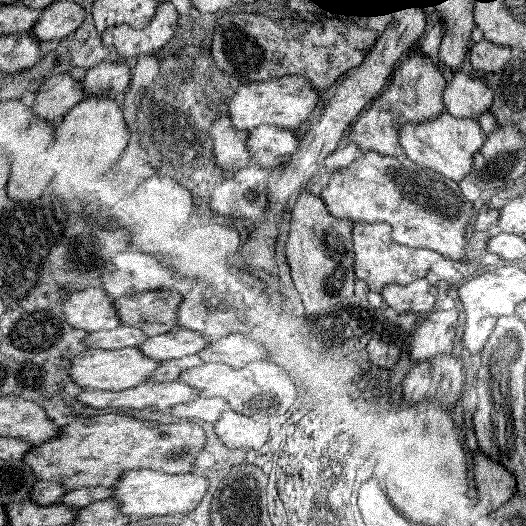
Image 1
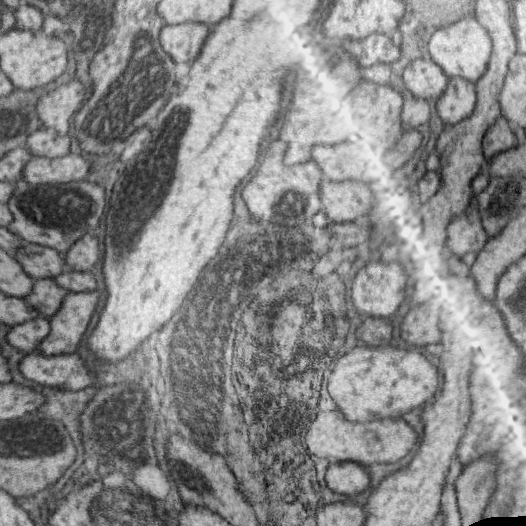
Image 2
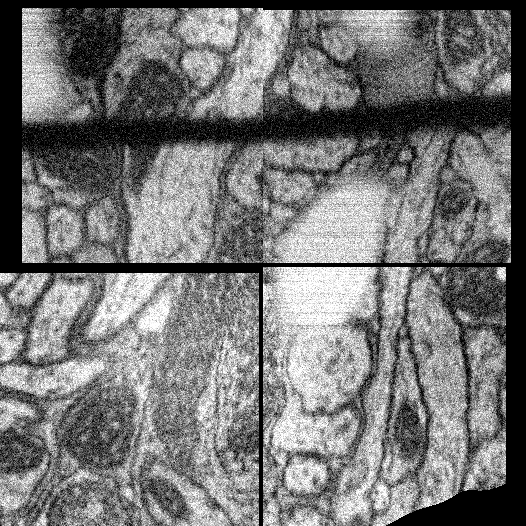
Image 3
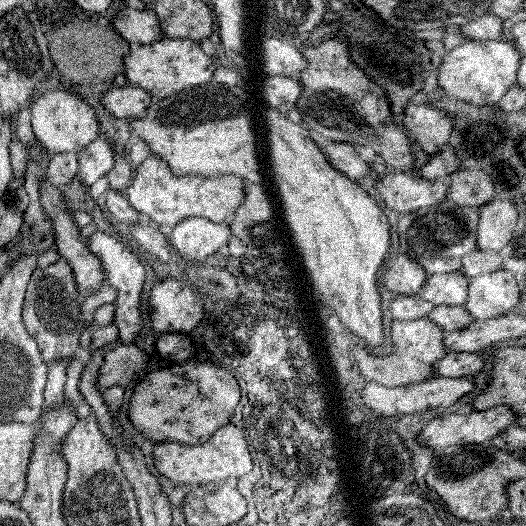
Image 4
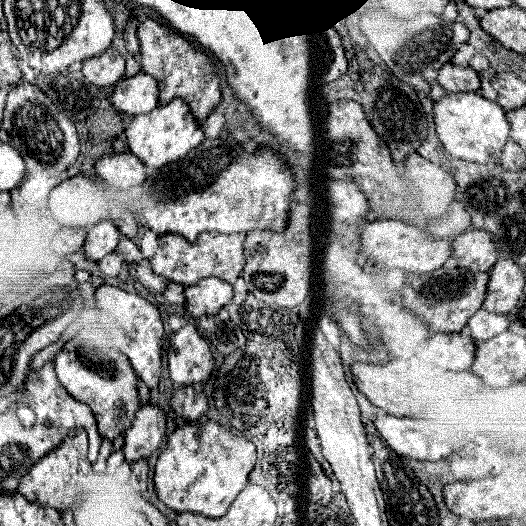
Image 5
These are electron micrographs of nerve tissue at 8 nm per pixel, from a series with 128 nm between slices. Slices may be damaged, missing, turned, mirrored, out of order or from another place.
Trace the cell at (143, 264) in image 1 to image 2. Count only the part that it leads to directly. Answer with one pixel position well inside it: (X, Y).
(9, 168)

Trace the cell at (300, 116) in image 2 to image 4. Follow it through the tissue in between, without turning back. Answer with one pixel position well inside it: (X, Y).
(212, 130)

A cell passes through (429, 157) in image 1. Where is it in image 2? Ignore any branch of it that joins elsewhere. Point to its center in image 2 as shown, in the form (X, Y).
(357, 12)

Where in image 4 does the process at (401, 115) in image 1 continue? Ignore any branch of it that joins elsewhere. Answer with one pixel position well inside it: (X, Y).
(184, 15)

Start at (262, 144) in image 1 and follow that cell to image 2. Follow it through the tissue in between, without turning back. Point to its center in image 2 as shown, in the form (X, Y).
(184, 41)

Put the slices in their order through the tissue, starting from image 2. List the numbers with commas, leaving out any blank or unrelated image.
2, 3, 4, 5, 1

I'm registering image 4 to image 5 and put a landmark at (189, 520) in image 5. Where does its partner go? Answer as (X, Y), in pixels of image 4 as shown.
(164, 449)

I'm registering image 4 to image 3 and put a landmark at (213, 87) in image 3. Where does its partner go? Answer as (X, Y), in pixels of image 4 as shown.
(278, 103)

